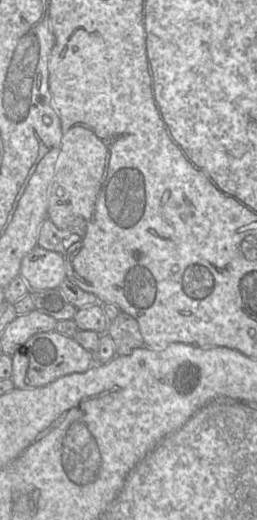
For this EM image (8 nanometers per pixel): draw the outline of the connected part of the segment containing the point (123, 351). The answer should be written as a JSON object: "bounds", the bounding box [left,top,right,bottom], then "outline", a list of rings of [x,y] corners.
{"bounds":[106,311,144,356],"outline":[[[121,311],[107,327],[106,333],[114,342],[116,356],[127,355],[144,347],[138,322],[126,312]]]}

